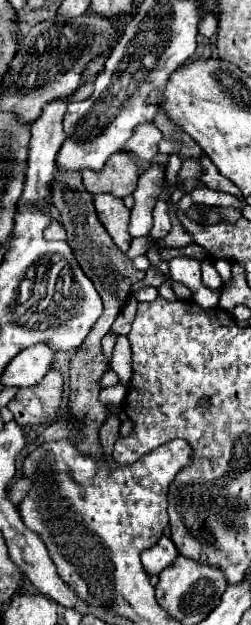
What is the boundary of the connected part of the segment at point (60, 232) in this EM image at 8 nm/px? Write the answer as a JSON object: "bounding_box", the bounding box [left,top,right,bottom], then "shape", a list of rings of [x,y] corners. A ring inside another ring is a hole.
{"bounding_box":[44,220,66,240],"shape":[[[52,220],[52,222],[46,226],[46,230],[44,230],[44,238],[48,238],[48,240],[64,240],[64,238],[66,238],[66,232],[64,232],[64,228],[60,226],[60,222]]]}

